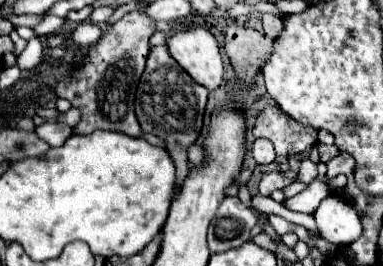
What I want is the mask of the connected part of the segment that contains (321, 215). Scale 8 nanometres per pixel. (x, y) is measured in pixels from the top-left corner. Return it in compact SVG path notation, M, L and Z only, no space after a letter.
M326 197L314 213L320 237L334 245L350 245L362 233L360 217L346 201L338 197Z

